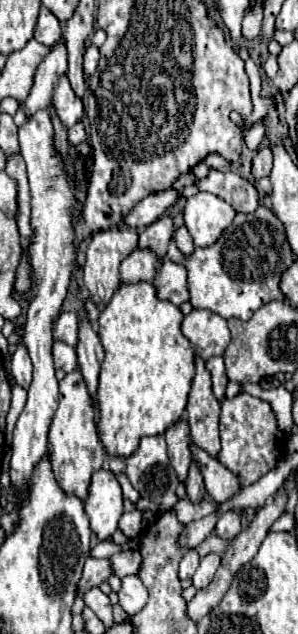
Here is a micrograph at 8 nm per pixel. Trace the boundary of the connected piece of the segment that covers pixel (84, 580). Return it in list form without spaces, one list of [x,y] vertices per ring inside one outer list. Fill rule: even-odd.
[[[87,558],[85,568],[83,568],[83,576],[79,580],[79,594],[85,594],[91,586],[99,586],[101,582],[105,582],[111,576],[111,562],[109,558]]]

